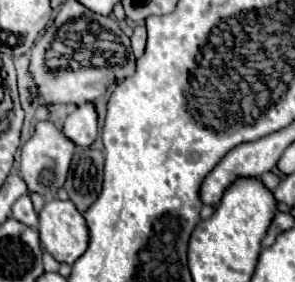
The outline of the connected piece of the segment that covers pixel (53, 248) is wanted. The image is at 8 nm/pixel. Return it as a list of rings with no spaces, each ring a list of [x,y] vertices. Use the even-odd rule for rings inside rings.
[[[48,199],[38,215],[40,241],[58,261],[72,265],[88,247],[88,227],[82,213],[68,199]]]

